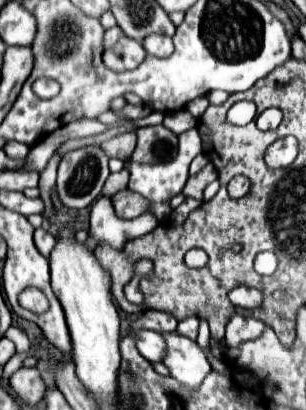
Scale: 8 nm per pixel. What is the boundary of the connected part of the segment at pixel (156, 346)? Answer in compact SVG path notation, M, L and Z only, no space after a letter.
M137 330L135 332L135 346L137 346L139 354L143 354L149 362L161 362L165 344L163 344L163 338L159 336L159 332Z

